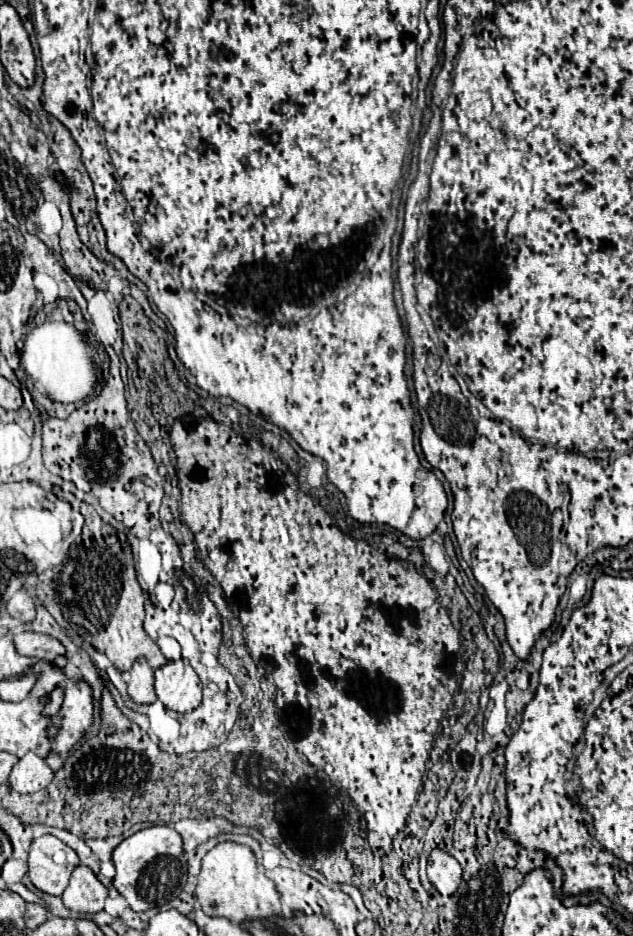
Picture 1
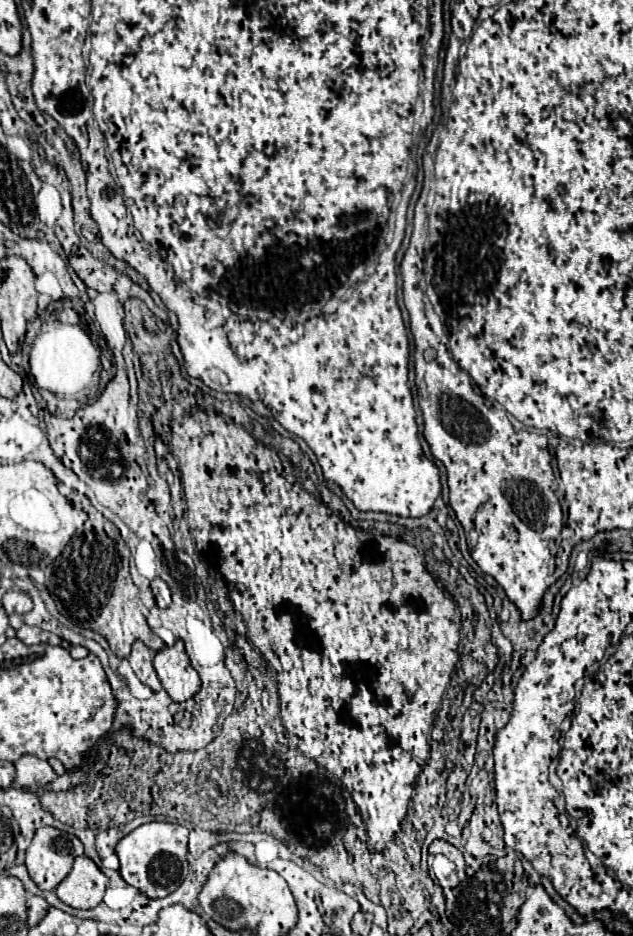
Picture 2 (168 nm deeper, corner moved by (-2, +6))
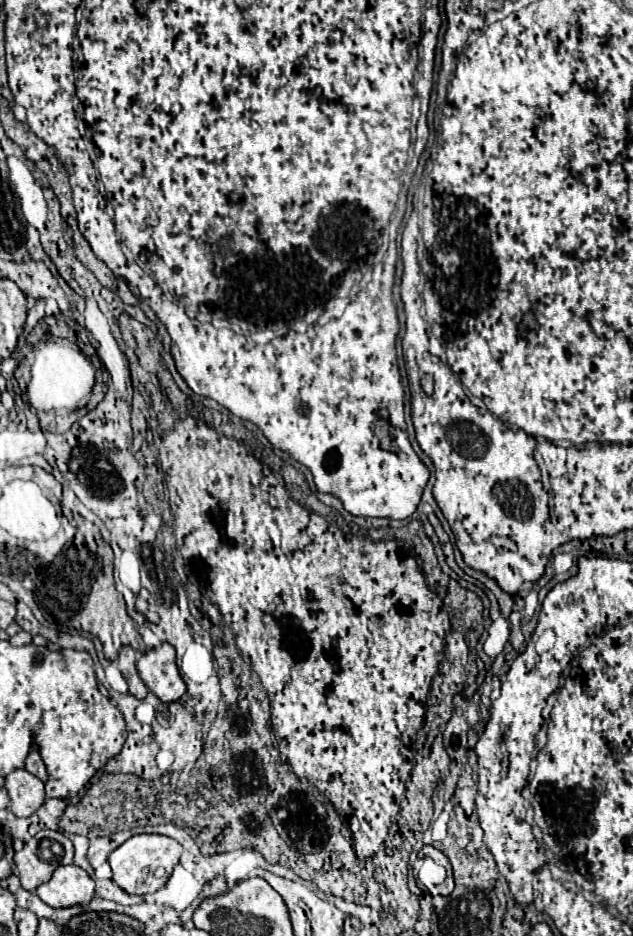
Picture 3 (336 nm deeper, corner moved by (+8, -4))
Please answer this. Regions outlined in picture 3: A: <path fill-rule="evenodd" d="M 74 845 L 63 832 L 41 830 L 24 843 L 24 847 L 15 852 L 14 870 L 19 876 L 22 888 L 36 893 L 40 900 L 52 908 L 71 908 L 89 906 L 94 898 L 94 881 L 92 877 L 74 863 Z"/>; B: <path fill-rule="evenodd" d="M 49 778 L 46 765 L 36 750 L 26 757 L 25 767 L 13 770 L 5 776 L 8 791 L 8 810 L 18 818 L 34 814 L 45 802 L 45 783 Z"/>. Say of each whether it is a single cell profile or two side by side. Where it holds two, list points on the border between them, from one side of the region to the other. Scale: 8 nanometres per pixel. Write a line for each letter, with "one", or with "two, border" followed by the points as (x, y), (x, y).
A: two, border (73, 863), (60, 865), (51, 877), (35, 890), (36, 892)
B: two, border (24, 769), (27, 769), (45, 782)

